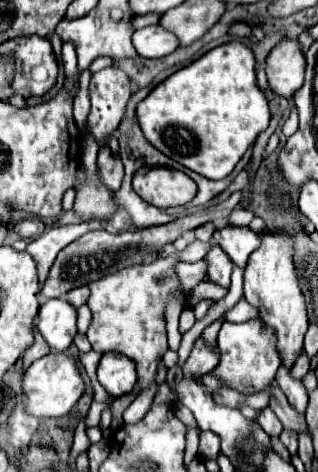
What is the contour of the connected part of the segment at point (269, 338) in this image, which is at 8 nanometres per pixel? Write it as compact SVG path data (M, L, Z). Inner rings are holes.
M259 319L245 323L225 321L219 331L219 351L221 351L219 365L211 373L215 373L217 379L227 381L225 387L235 389L245 397L267 389L281 365L281 357L275 343L275 331Z

